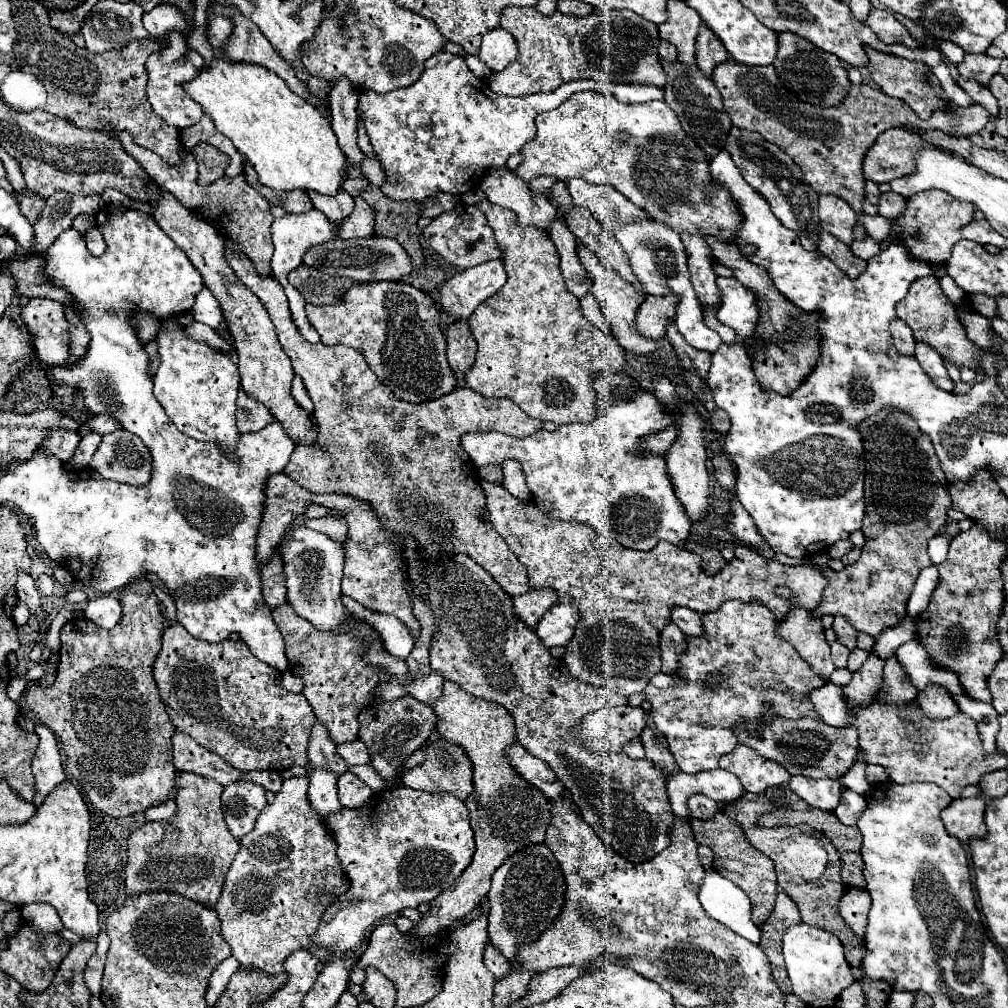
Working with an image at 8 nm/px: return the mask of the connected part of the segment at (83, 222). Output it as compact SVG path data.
M80 214L80 216L76 216L74 218L74 224L72 224L72 228L74 230L78 230L80 234L86 234L92 226L94 226L94 216L90 216L90 214Z

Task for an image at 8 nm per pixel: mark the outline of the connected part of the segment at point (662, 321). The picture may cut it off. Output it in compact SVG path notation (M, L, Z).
M648 296L636 312L636 330L644 338L662 338L666 332L666 322L674 318L676 304L676 296Z

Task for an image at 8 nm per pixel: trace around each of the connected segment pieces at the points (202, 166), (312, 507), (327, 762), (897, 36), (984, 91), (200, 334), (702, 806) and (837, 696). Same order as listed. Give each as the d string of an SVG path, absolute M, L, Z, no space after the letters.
M200 142L196 144L190 154L196 158L198 162L198 184L200 186L208 186L212 182L216 182L218 178L224 176L224 170L230 164L230 158L220 152L216 146Z
M308 504L306 510L304 510L304 516L306 516L306 518L322 518L322 516L328 516L328 514L338 516L336 510L330 510L330 508L320 506L320 504Z
M316 722L312 726L312 736L310 736L310 748L308 748L308 758L310 758L310 768L330 768L336 776L344 774L348 770L348 764L338 756L336 744L330 740L326 728Z
M872 10L866 24L884 44L902 44L910 50L916 50L920 44L908 34L908 30L886 10Z
M958 78L958 84L972 96L972 100L974 100L976 104L984 106L984 108L990 112L990 116L996 116L996 114L998 114L996 98L992 96L992 92L990 92L988 88L980 86L980 84L974 82L974 80L964 80L964 78Z
M193 321L184 331L185 334L190 334L192 340L198 340L198 342L202 342L202 344L208 344L210 348L220 350L228 355L231 354L232 346L229 342L220 337L216 330L212 330L210 326Z
M692 796L688 800L688 808L692 818L700 818L700 820L706 820L718 812L718 804L708 796Z
M832 682L824 684L822 688L814 688L814 692L810 692L810 700L826 724L840 728L852 720L850 708L844 702L842 688L836 688Z

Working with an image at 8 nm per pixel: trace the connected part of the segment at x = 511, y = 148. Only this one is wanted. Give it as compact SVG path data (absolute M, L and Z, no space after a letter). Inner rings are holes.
M438 52L436 56L428 58L424 62L424 74L418 82L412 86L400 88L396 92L376 94L376 92L362 92L358 110L362 110L362 116L366 120L366 132L370 136L374 154L382 160L384 170L384 184L380 190L390 200L406 202L406 200L424 200L428 196L434 196L438 192L448 194L464 194L474 190L480 182L486 170L494 166L506 166L506 160L512 154L518 154L520 148L526 144L526 140L532 140L536 134L534 118L542 110L550 110L560 106L564 100L568 100L574 92L580 90L596 90L602 94L614 94L618 102L622 104L638 104L638 102L652 102L652 100L664 100L664 90L656 86L646 84L612 84L612 82L594 82L594 80L574 80L566 82L554 92L548 94L528 94L522 98L506 98L490 92L488 82L478 80L470 68L466 68L466 62L462 56L454 56L448 52Z

